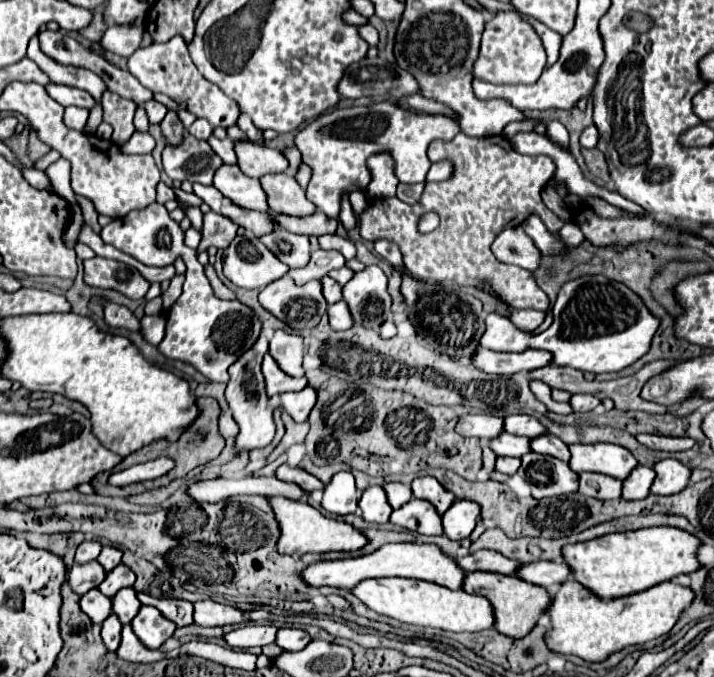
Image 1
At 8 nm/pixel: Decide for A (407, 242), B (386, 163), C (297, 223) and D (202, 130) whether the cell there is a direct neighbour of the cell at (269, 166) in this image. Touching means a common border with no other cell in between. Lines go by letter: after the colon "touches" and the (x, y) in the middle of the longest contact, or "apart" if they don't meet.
A: apart
B: apart
C: apart
D: apart

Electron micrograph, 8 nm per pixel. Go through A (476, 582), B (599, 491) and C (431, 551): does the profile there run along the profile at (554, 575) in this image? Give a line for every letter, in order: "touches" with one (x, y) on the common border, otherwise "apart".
A: touches (534, 584)
B: apart
C: apart

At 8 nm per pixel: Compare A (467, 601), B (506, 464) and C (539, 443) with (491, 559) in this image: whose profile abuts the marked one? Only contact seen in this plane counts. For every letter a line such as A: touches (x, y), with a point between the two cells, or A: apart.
A: apart
B: apart
C: apart

